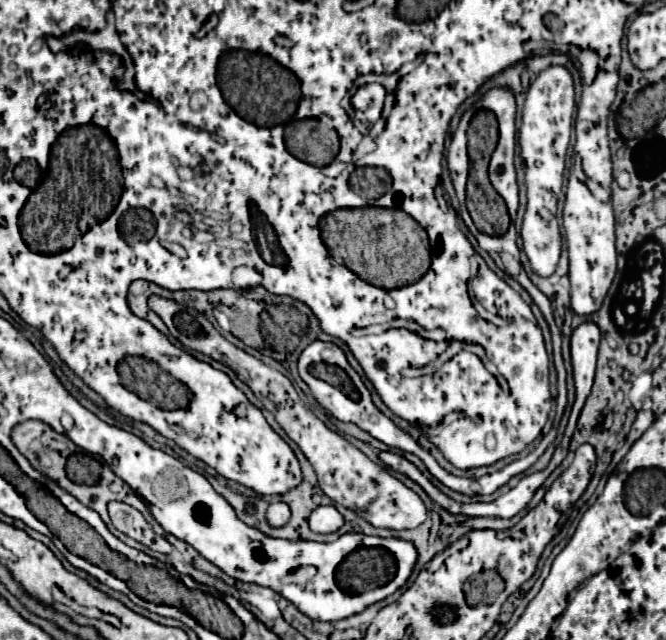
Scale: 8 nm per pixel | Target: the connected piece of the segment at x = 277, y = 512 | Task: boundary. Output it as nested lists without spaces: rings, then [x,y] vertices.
[[[271,503],[267,509],[267,523],[271,527],[283,527],[289,521],[289,507],[285,503]]]

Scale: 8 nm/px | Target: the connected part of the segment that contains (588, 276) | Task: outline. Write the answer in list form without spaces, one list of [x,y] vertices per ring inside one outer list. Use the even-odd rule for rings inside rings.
[[[569,177],[563,207],[563,227],[569,254],[570,308],[577,315],[593,315],[599,311],[617,269],[615,253],[615,226],[611,203],[601,203],[593,197],[585,183]]]

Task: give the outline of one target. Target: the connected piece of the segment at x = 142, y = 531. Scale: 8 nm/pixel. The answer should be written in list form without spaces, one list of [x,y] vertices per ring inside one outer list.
[[[111,501],[107,505],[107,511],[109,511],[113,527],[119,529],[121,533],[125,533],[127,537],[147,545],[153,551],[171,553],[171,545],[163,537],[155,535],[153,529],[149,527],[149,523],[143,519],[143,515],[137,509],[133,509],[131,505],[125,505],[125,503],[119,503],[119,501]]]

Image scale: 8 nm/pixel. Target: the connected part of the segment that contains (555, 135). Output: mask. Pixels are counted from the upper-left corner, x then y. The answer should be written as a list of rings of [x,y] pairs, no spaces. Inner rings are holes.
[[[547,67],[545,71],[541,71],[527,91],[523,121],[518,131],[521,157],[525,159],[527,191],[521,239],[531,269],[541,277],[549,277],[555,273],[561,255],[561,235],[559,235],[559,223],[555,219],[555,213],[557,213],[557,201],[563,185],[565,157],[573,126],[573,111],[575,111],[575,91],[569,71],[565,67]]]

